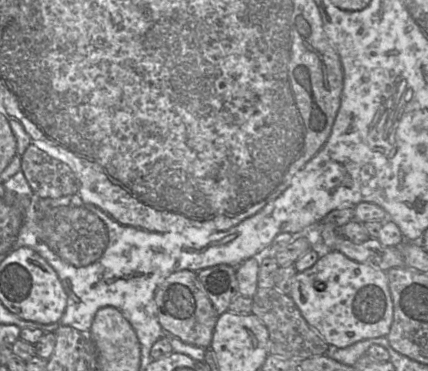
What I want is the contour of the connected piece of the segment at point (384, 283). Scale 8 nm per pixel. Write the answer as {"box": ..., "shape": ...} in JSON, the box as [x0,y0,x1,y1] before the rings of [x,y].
{"box":[290,250,393,348],"shape":[[[336,250],[326,252],[312,267],[297,272],[290,296],[307,323],[330,347],[346,348],[364,339],[386,337],[393,321],[393,303],[386,271],[351,260]]]}

